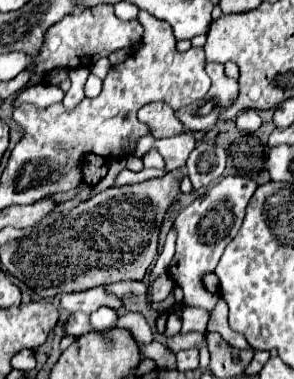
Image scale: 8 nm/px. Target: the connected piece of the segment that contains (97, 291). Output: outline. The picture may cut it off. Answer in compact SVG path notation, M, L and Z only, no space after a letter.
M96 286L84 292L70 292L70 294L62 294L60 296L60 308L66 308L70 312L86 312L92 314L94 310L108 306L108 308L120 308L122 302L120 298L116 298L114 294L110 294L104 286Z

